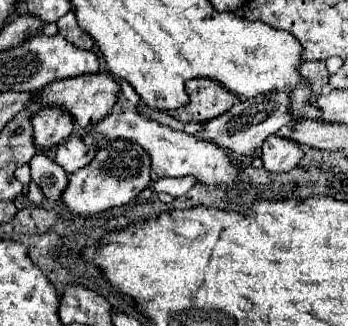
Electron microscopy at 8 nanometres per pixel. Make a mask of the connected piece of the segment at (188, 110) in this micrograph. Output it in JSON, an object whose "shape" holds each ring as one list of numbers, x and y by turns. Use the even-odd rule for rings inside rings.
{"shape":[[204,78,188,80,186,92,190,96,190,102,178,110,170,110,168,114,180,122,206,122,212,120,224,112,228,112,234,104,240,102,238,96,228,94,222,86,216,86,216,82,208,82]]}

